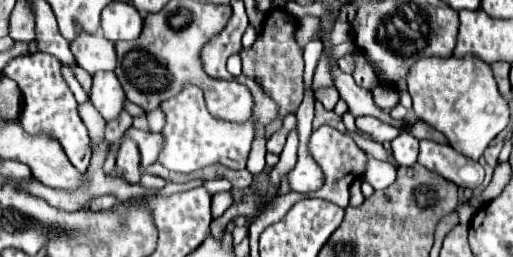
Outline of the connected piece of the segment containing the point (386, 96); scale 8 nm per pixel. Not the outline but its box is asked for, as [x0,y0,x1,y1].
[373,86,399,112]

